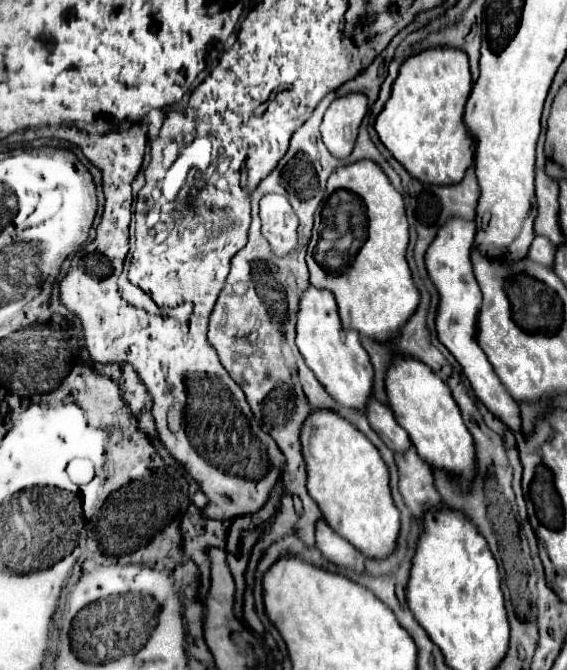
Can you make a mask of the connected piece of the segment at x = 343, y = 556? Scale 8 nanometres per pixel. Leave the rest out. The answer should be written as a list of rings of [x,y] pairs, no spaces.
[[[322,518],[316,522],[316,546],[322,550],[324,558],[334,564],[364,570],[364,556],[342,536],[338,536]]]

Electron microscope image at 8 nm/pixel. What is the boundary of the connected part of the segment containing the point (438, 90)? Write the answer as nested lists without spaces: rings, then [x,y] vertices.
[[[452,46],[422,50],[400,66],[390,100],[376,118],[376,132],[394,158],[422,182],[456,184],[474,160],[474,136],[464,124],[464,106],[472,90],[466,52]]]

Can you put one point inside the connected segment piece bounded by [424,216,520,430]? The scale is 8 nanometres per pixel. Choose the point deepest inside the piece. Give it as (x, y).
(448, 263)

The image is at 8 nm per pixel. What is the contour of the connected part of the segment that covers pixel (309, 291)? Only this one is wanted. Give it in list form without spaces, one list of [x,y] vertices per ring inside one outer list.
[[[308,286],[298,304],[298,322],[296,322],[296,346],[304,356],[308,368],[314,372],[318,382],[346,408],[366,410],[368,396],[372,394],[372,378],[374,370],[366,350],[360,344],[358,332],[352,328],[344,328],[340,324],[338,306],[334,294],[330,290],[322,290],[316,286]]]

